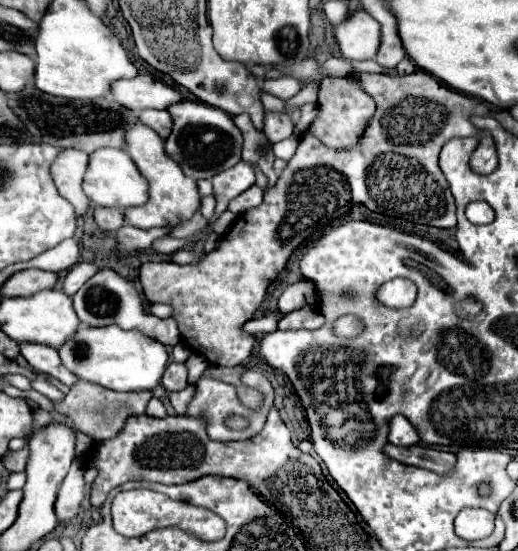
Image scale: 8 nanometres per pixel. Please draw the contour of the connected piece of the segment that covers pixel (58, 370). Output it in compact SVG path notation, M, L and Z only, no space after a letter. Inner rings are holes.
M20 342L20 354L28 360L28 364L42 374L48 374L52 378L58 378L62 384L72 386L78 378L68 372L58 356L56 348L50 348L46 344L38 344L38 342Z

